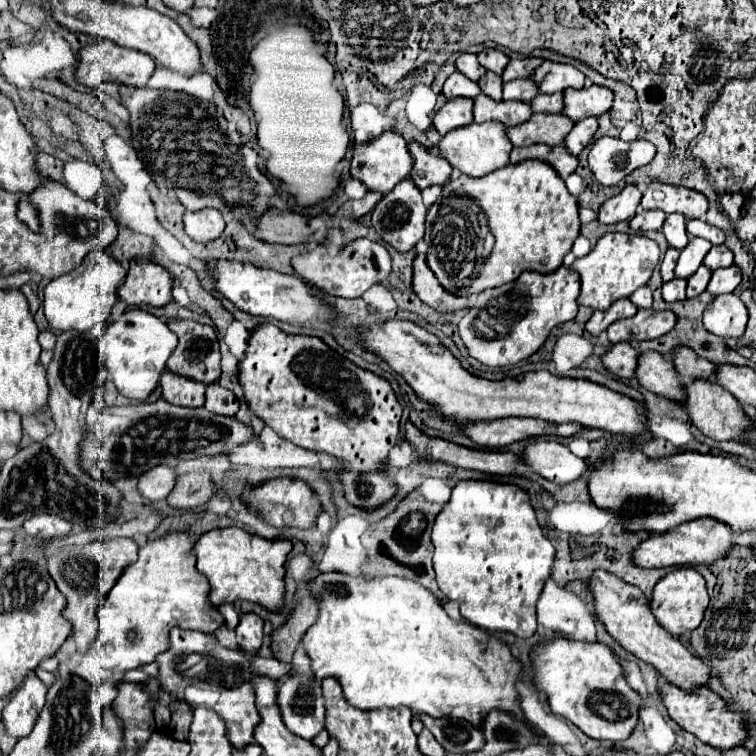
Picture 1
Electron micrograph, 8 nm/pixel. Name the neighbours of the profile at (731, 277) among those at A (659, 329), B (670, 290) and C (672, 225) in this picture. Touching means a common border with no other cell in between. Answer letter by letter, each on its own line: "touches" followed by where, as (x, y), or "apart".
A: apart
B: apart
C: apart

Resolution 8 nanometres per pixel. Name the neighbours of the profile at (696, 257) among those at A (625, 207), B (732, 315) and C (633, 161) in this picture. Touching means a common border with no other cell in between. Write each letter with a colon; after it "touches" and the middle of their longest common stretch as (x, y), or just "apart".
A: apart
B: apart
C: apart

